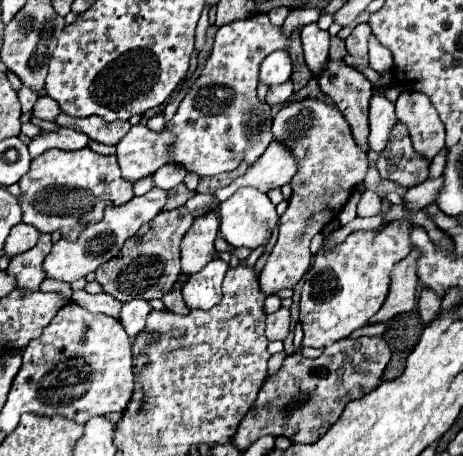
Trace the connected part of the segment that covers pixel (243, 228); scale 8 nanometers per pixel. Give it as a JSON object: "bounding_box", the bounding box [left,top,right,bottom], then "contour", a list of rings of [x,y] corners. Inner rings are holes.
{"bounding_box":[220,188,278,250],"contour":[[[240,188],[226,202],[222,202],[220,204],[220,218],[222,218],[220,220],[222,238],[230,246],[244,246],[250,250],[264,246],[278,226],[276,206],[270,202],[270,198],[264,192],[260,192],[256,188]]]}

